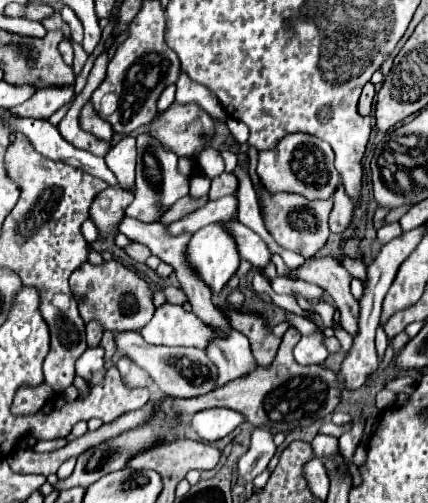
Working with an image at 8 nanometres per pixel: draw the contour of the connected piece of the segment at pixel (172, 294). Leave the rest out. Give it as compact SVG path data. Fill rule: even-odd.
M166 286L166 288L162 288L162 292L168 298L168 302L174 302L174 304L184 304L186 302L186 296L184 296L184 292L180 288Z

